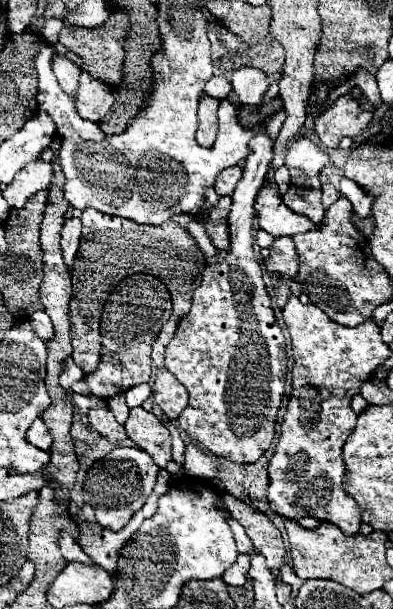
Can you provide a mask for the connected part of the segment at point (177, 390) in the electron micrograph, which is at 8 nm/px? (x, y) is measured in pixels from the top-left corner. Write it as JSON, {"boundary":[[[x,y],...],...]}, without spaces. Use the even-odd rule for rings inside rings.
{"boundary":[[[157,368],[153,384],[153,400],[169,416],[169,420],[177,420],[187,406],[187,390],[167,368]]]}

